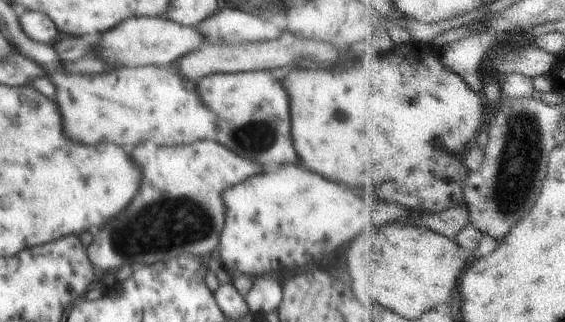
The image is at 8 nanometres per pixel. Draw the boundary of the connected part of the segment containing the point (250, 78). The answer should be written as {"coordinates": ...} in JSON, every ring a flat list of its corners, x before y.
{"coordinates":[[269,70,208,75,195,82,195,87,197,87,201,101,217,115,219,131,215,131,215,143,229,147,231,151,235,151,235,155,241,155,245,159,259,163,259,167,263,167,264,172,266,169,269,171,271,167,281,164,301,165,293,147,293,141,291,141,289,95,285,87,281,85,281,81,273,79,273,73,269,73]]}

